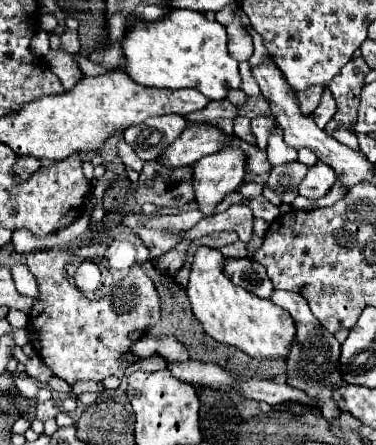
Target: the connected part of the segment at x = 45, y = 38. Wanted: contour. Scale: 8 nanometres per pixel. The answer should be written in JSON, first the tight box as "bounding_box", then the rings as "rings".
{"bounding_box":[30,31,50,57],"rings":[[[37,31],[30,42],[30,49],[37,57],[45,57],[50,50],[49,33],[47,31]]]}

